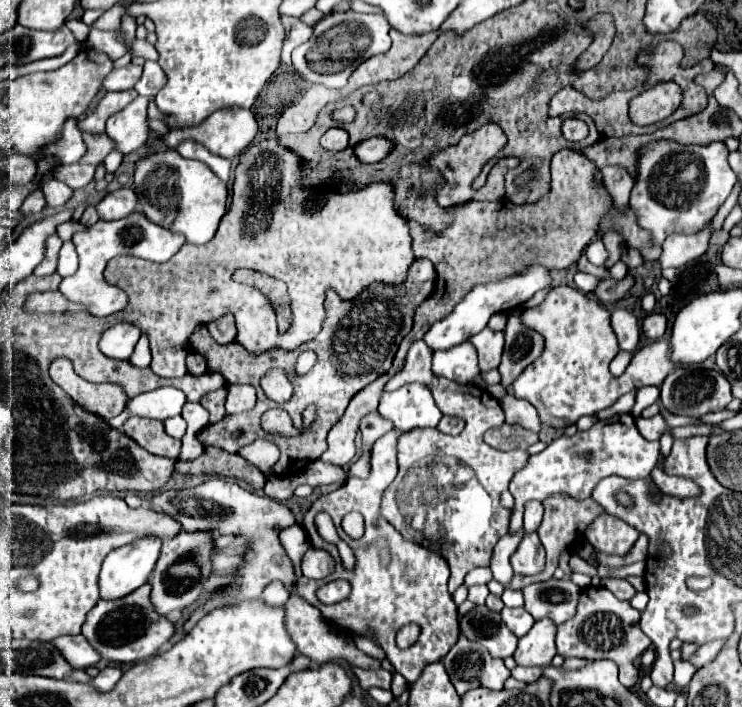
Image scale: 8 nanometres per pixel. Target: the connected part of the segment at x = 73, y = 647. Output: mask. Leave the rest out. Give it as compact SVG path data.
M83 634L77 636L57 636L51 640L51 644L65 656L65 660L71 664L71 668L89 668L101 660L97 652L93 652L91 644L85 640Z

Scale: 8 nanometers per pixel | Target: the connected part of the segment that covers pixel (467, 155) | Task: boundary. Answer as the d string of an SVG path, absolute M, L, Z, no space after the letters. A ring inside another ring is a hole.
M490 122L478 130L475 130L475 132L471 132L471 134L465 134L465 136L459 140L457 146L447 148L445 152L439 152L435 158L431 158L433 168L437 168L439 172L443 172L443 176L445 176L445 180L447 180L447 186L443 186L443 188L437 190L437 202L443 204L443 206L457 206L457 204L469 202L469 200L473 198L473 190L471 190L473 180L479 176L479 172L483 170L483 166L485 166L506 143L507 137L500 126ZM449 182L459 182L459 186L451 186Z

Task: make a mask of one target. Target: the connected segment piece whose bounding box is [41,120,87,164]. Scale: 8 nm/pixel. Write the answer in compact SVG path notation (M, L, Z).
M67 120L57 148L53 148L53 146L45 148L45 152L41 154L41 158L59 156L61 164L73 164L73 162L79 162L83 158L85 150L87 150L85 148L85 142L83 142L81 132L75 126L75 120Z

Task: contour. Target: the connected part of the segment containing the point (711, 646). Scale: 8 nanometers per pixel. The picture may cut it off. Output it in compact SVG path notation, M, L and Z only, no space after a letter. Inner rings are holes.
M715 640L715 642L709 642L709 644L703 644L697 648L697 652L687 660L691 662L695 668L701 668L705 664L709 664L713 660L713 656L717 656L721 644L725 644L725 640Z

